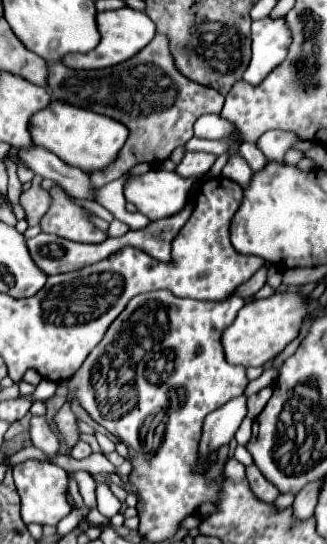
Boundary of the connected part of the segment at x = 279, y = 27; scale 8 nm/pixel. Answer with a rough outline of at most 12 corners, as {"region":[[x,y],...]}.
{"region":[[252,22],[252,60],[242,74],[258,86],[288,54],[286,22]]}

